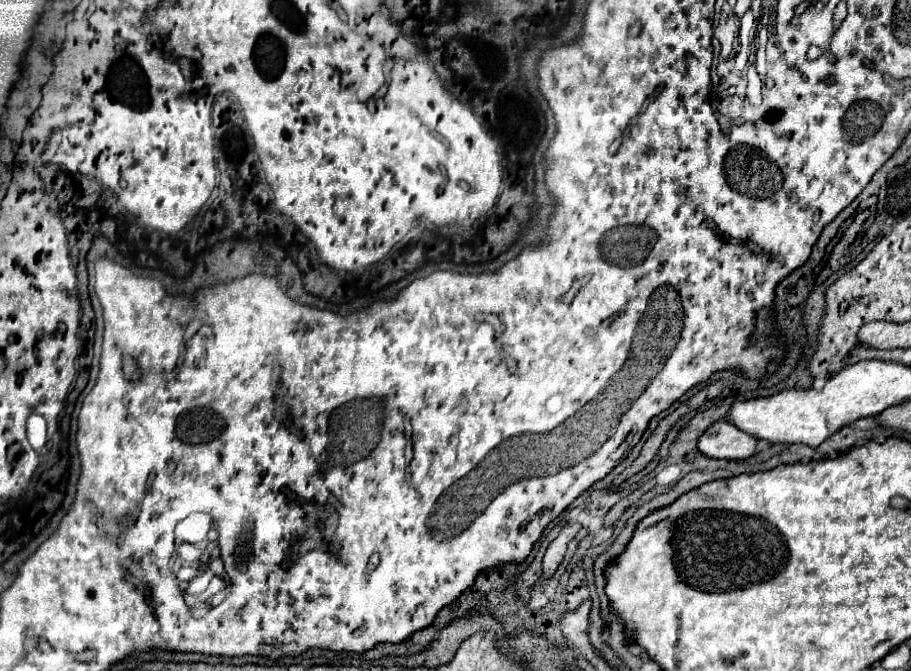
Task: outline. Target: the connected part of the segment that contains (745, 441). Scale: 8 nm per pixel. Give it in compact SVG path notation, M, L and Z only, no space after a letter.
M719 422L699 438L699 450L709 458L745 460L757 454L757 442L759 438L735 428L735 424Z

